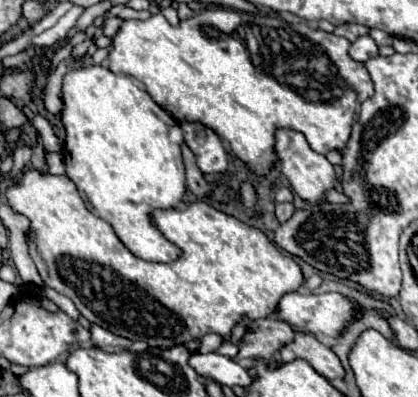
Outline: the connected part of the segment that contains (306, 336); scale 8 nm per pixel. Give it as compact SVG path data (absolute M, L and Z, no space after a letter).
M295 333L295 341L285 345L285 349L279 349L273 355L275 363L283 365L283 363L291 363L295 359L305 359L319 375L323 375L325 379L345 379L345 369L339 361L339 357L325 347L323 343L319 343L311 333Z

